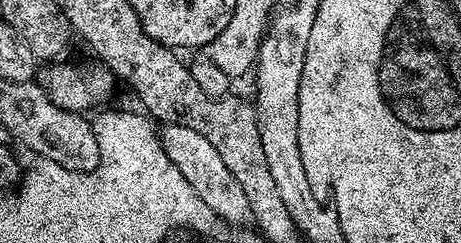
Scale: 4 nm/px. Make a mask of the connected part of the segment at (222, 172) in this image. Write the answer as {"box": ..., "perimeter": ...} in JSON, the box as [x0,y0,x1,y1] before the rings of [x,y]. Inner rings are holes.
{"box":[159,122,253,223],"perimeter":[[[174,122],[164,123],[160,127],[159,133],[161,146],[167,152],[167,156],[173,161],[175,168],[179,168],[179,172],[183,172],[183,180],[187,180],[191,184],[191,188],[195,188],[195,192],[199,192],[199,198],[211,208],[214,216],[220,221],[222,218],[225,222],[246,221],[248,223],[252,219],[253,213],[247,204],[247,195],[239,185],[239,180],[235,180],[231,168],[227,168],[227,164],[223,164],[223,156],[219,156],[219,152],[211,145],[211,140],[207,140],[207,136],[199,136],[199,132],[195,132],[195,128],[183,128],[183,124],[175,124]]]}

